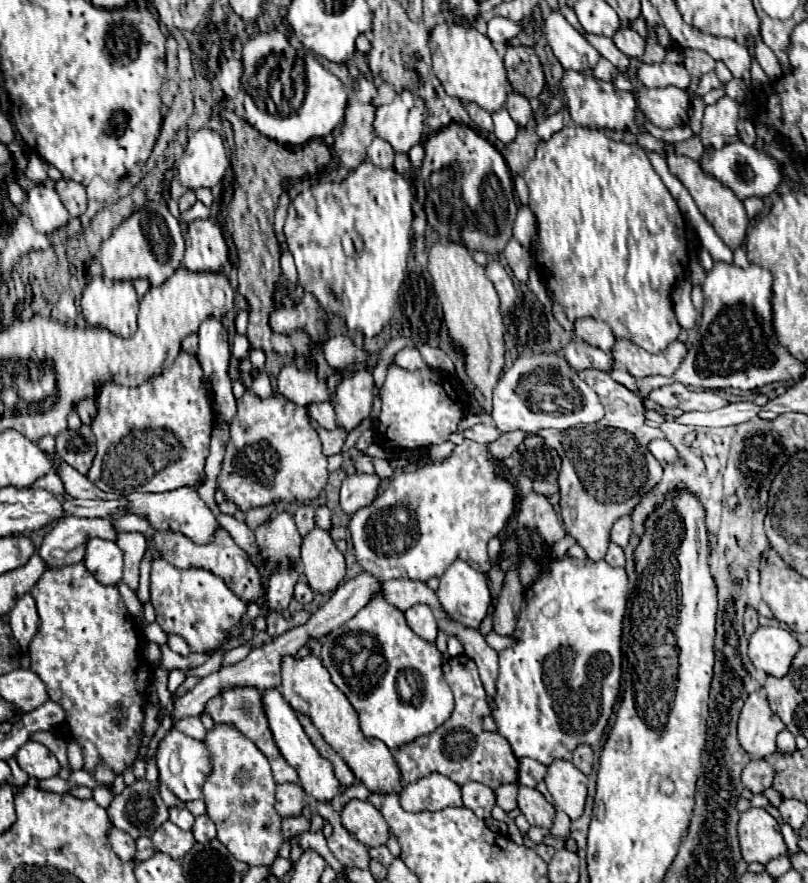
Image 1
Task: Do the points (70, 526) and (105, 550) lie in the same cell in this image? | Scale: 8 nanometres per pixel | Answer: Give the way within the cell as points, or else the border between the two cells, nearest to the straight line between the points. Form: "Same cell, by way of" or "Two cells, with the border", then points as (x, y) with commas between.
Two cells, with the border (83, 561), (86, 545), (88, 544), (88, 541), (90, 541), (90, 539), (100, 538), (116, 542)

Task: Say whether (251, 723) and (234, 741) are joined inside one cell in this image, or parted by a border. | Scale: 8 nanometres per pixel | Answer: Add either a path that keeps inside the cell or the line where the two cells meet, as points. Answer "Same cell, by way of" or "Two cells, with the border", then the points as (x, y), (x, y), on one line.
Two cells, with the border (215, 724), (232, 723), (240, 733), (251, 739), (256, 744), (256, 747), (266, 756), (266, 759), (268, 759), (274, 781), (277, 784)

